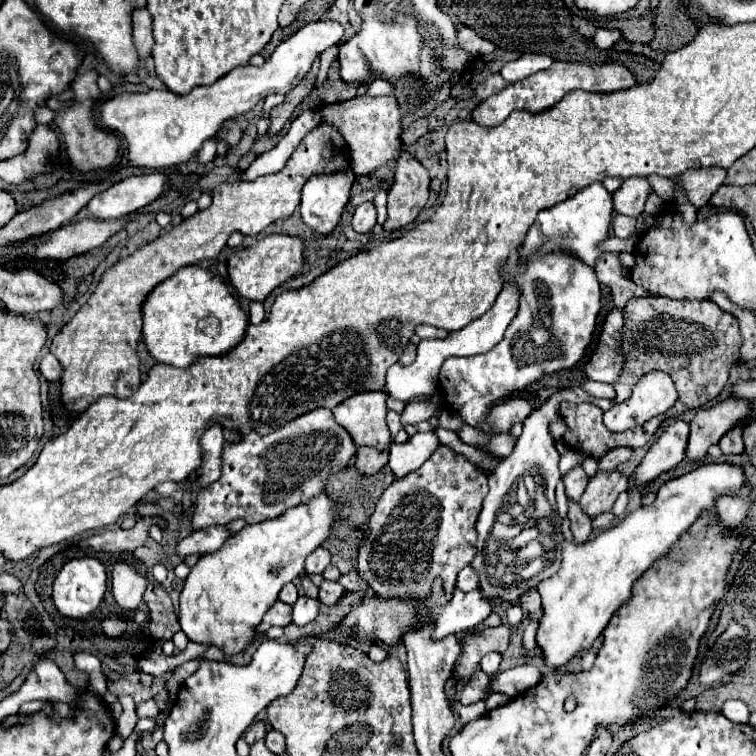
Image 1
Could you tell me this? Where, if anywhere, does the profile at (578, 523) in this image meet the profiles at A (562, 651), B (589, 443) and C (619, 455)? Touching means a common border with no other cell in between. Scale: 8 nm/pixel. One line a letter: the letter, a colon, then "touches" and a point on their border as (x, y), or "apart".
A: touches (581, 543)
B: apart
C: apart

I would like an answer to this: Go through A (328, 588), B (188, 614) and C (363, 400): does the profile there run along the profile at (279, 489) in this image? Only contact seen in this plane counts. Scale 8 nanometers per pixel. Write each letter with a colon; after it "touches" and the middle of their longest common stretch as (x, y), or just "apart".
A: apart
B: touches (285, 511)
C: touches (344, 428)

